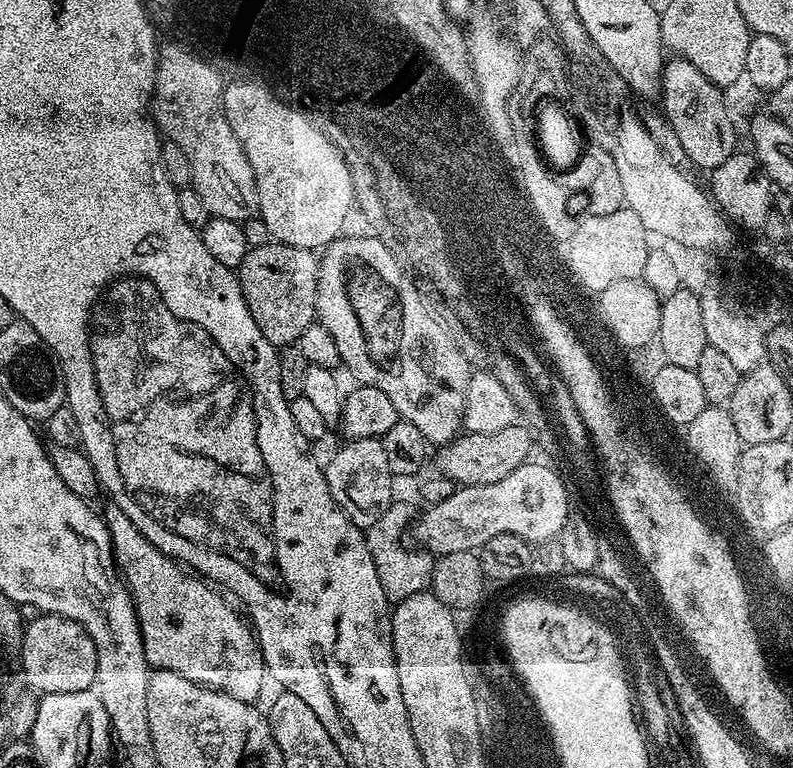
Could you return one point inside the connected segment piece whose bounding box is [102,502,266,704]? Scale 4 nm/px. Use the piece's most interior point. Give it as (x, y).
(187, 628)

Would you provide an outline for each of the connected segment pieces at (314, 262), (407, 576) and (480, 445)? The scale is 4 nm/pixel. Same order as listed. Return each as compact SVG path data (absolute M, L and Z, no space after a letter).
M269 242L249 248L246 258L241 262L238 269L240 289L246 298L246 306L258 322L258 330L262 330L265 338L277 346L292 346L297 343L306 330L316 320L316 291L318 290L318 256L311 248L299 248L279 242Z
M394 500L382 516L365 529L367 548L374 558L375 572L390 602L399 602L412 594L425 591L432 580L435 559L430 552L418 548L413 548L414 550L398 548L402 534L407 527L408 529L411 527L415 516L416 510L408 503Z
M517 422L506 430L498 430L494 434L467 434L457 435L456 439L443 445L436 456L439 475L455 482L460 486L469 484L493 484L506 474L518 470L529 459L527 436L524 424Z

